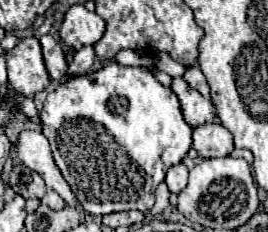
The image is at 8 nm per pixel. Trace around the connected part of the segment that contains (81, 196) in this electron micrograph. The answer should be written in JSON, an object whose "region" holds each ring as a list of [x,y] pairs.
{"region":[[[108,62],[96,74],[70,78],[50,92],[42,110],[42,132],[50,140],[54,162],[76,200],[92,216],[122,210],[140,210],[146,214],[154,206],[154,168],[158,186],[166,170],[178,164],[192,146],[192,128],[182,118],[178,96],[170,88],[164,88],[152,72],[120,66],[118,62]]]}

